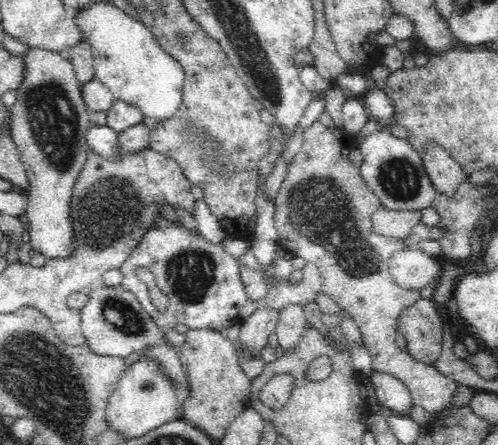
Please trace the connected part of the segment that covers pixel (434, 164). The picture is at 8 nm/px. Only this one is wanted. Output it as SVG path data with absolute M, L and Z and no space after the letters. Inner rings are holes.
M428 144L428 150L424 150L424 168L438 194L444 194L446 198L450 198L456 188L468 180L462 166L450 158L446 150L434 148L434 144Z

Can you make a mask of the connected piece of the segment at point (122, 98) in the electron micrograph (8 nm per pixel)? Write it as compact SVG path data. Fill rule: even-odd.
M92 2L82 8L76 24L90 42L96 80L108 86L116 102L136 106L144 118L154 118L158 122L166 122L178 112L186 74L182 66L162 50L158 38L154 38L154 34L140 22L138 16L126 14L114 8L114 4Z

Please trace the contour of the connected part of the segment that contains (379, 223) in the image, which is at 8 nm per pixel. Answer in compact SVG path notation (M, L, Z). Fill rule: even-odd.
M380 206L372 216L374 232L396 240L406 240L416 224L422 224L420 210L388 210Z

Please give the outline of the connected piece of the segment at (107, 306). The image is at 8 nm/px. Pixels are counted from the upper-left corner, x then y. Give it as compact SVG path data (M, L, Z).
M102 282L94 284L88 292L88 300L84 308L80 310L82 314L82 338L86 340L86 348L104 358L128 358L138 350L150 348L148 358L154 358L164 366L164 374L172 378L172 382L186 382L186 372L182 370L182 360L180 360L180 348L172 348L170 344L166 346L164 340L164 330L152 322L152 316L140 306L136 296L122 288L122 286L104 286Z

